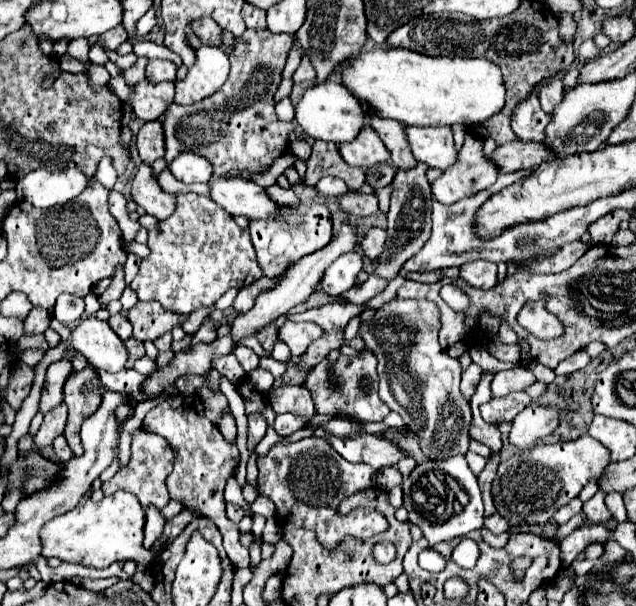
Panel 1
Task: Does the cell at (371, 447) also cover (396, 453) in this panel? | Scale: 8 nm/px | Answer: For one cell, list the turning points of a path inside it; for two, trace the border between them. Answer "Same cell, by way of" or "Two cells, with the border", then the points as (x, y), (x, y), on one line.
Same cell, by way of (384, 451)

